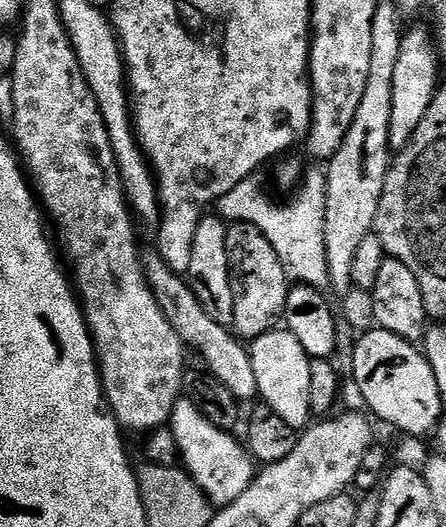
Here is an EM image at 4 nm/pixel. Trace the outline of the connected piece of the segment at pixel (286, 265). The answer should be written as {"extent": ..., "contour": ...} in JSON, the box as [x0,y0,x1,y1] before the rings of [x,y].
{"extent":[216,168,328,289],"contour":[[[310,168],[302,176],[298,194],[286,204],[278,204],[266,192],[263,182],[253,174],[241,181],[216,204],[219,217],[226,222],[252,223],[268,237],[268,242],[280,256],[281,266],[291,283],[325,289],[328,276],[327,248],[324,241],[324,219],[327,207],[327,180],[325,171]]]}

